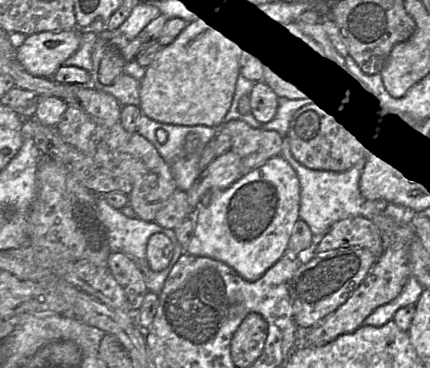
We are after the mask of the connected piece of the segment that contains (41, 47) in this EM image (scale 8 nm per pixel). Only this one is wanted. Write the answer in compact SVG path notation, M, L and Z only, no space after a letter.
M81 31L40 32L28 35L16 49L16 58L24 69L39 77L52 77L80 45Z

